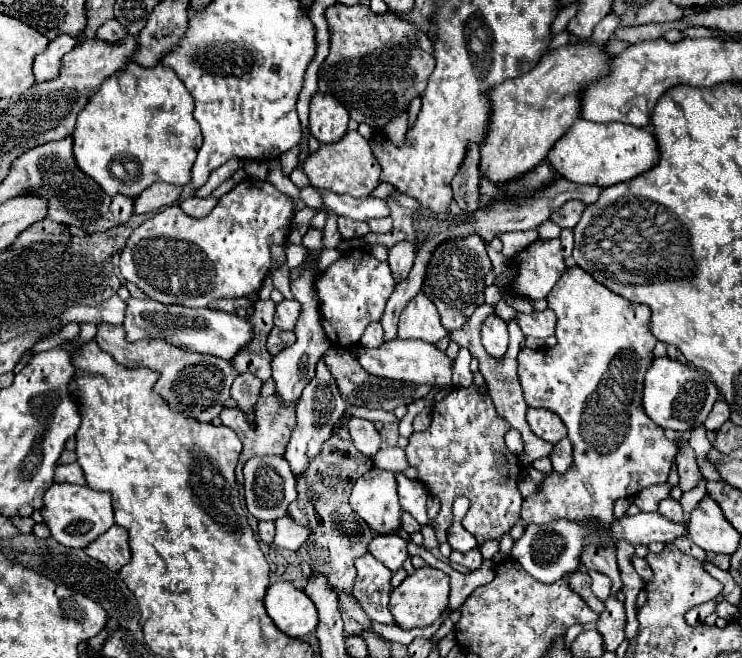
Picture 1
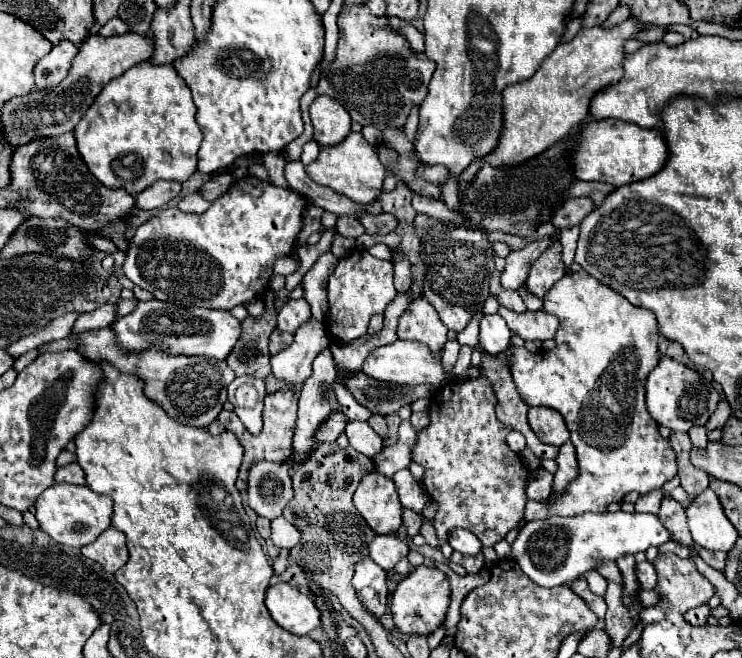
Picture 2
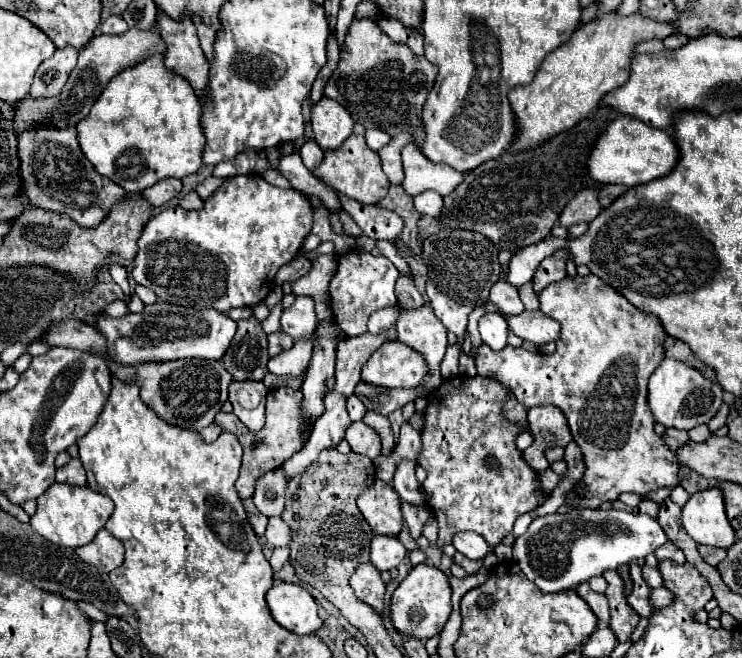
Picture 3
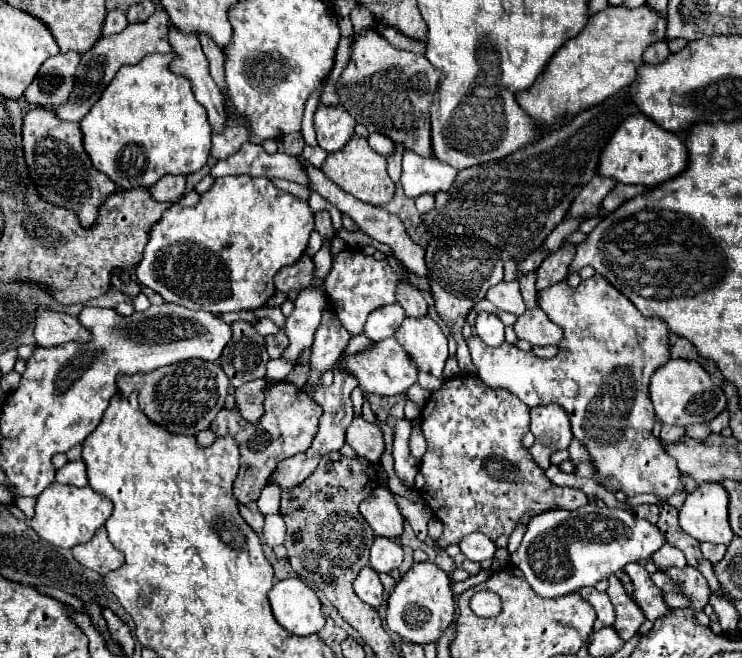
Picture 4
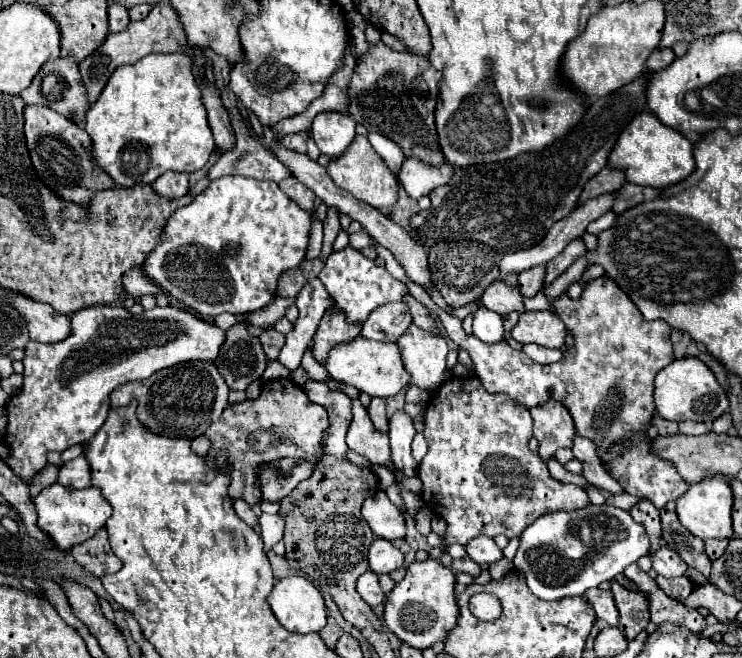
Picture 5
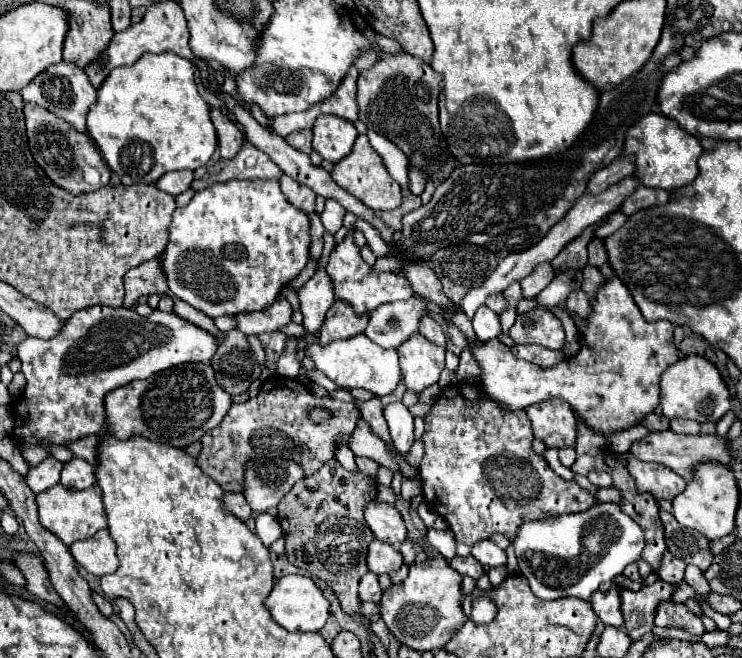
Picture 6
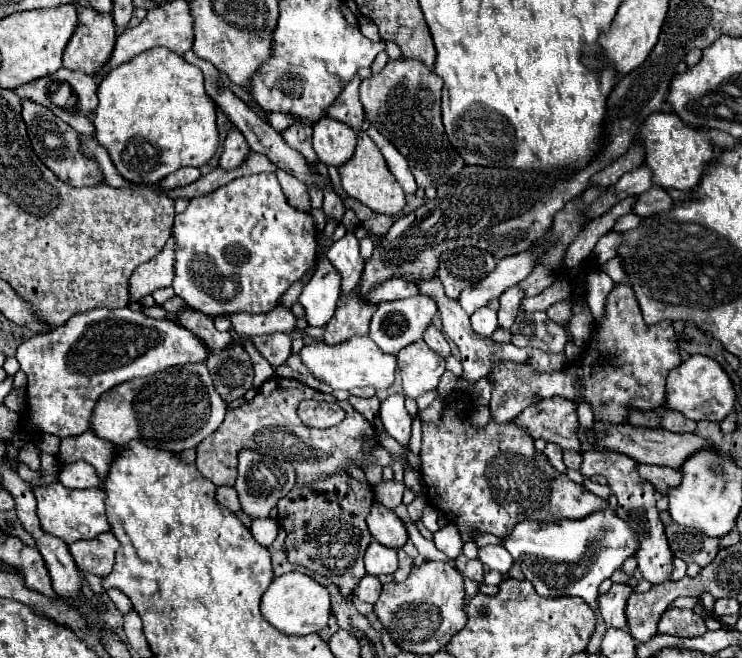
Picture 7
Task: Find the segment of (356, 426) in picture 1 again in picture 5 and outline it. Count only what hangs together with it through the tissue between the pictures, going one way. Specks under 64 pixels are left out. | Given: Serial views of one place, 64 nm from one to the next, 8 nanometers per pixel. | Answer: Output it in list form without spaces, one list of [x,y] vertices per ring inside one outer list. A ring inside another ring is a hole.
[[[352,400],[352,424],[348,432],[348,448],[362,454],[372,464],[390,464],[390,448],[388,448],[388,436],[386,432],[380,432],[374,428],[372,420],[368,418],[366,410],[362,408],[360,400]]]

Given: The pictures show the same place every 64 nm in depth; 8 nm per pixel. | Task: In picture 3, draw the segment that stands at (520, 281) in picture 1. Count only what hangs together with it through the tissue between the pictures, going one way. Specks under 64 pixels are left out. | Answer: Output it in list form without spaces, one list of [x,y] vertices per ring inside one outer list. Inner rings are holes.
[[[562,248],[540,262],[540,266],[536,268],[534,278],[532,278],[532,286],[534,286],[536,294],[542,292],[548,284],[558,282],[566,276],[566,258],[568,258],[568,250]]]

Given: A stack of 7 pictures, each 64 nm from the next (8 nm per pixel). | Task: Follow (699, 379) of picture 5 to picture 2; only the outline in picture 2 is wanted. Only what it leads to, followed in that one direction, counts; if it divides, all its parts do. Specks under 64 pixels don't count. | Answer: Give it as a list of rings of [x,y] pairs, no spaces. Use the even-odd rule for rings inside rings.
[[[660,358],[656,368],[648,374],[646,380],[648,412],[660,426],[668,426],[674,432],[688,432],[692,426],[706,424],[710,414],[716,410],[718,402],[720,402],[720,392],[714,384],[704,382],[698,376],[698,372],[672,358]]]

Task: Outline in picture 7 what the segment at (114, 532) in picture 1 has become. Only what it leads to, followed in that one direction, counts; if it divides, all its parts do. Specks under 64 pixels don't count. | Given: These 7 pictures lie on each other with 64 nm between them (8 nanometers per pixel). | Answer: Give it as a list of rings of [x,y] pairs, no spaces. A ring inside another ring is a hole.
[[[104,532],[94,540],[82,540],[70,544],[70,554],[76,560],[76,566],[96,576],[106,576],[112,572],[116,550],[118,540],[114,538],[112,532]]]

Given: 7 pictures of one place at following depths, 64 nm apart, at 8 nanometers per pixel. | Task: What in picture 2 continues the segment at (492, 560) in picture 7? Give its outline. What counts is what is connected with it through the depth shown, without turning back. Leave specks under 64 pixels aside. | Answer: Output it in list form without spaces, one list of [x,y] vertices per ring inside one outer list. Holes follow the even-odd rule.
[[[454,528],[454,532],[450,532],[448,540],[450,540],[450,546],[462,554],[476,556],[478,552],[482,552],[482,542],[472,532],[466,532],[462,528]]]

